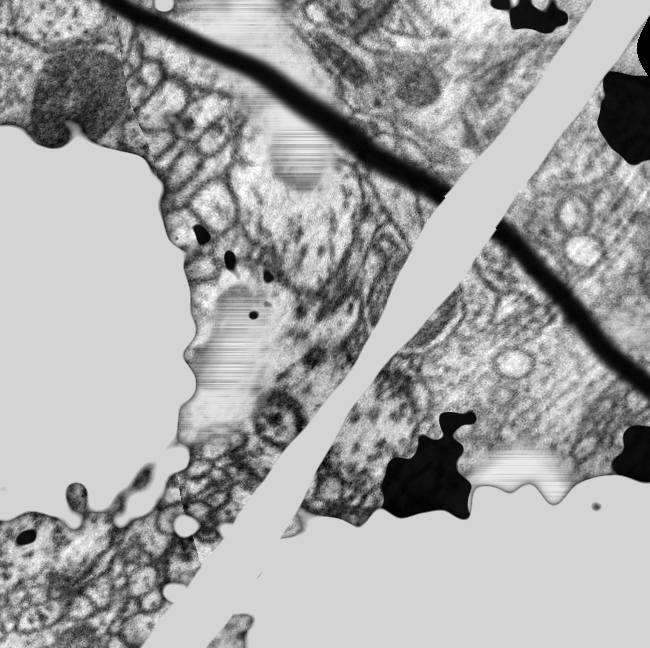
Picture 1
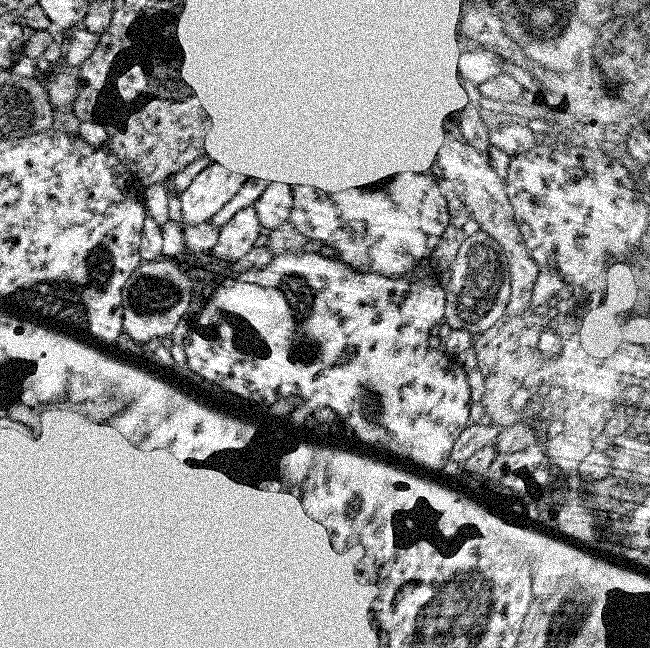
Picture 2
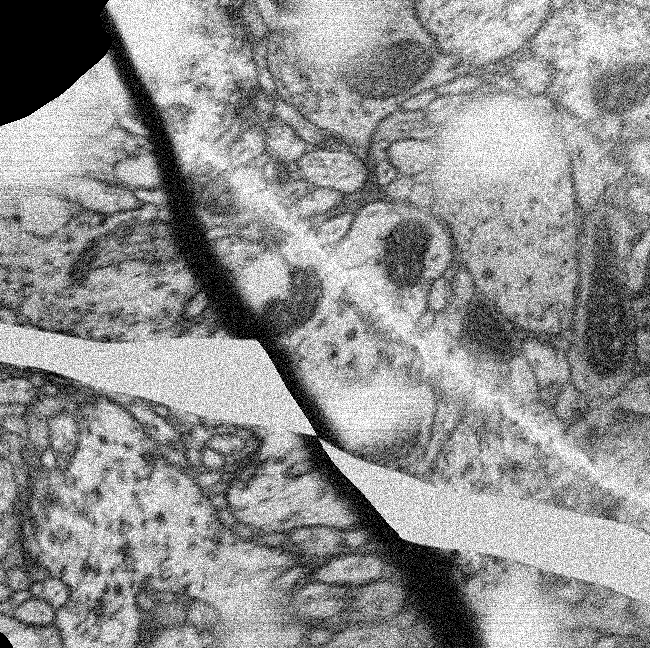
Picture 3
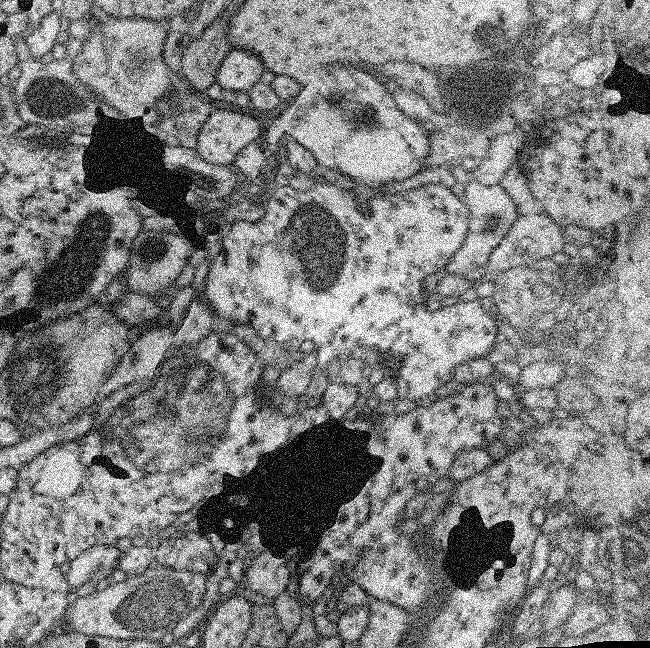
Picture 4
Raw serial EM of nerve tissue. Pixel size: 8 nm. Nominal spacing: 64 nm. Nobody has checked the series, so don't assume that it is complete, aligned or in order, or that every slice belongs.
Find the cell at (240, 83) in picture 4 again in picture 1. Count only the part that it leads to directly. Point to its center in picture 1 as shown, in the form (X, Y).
(161, 109)

